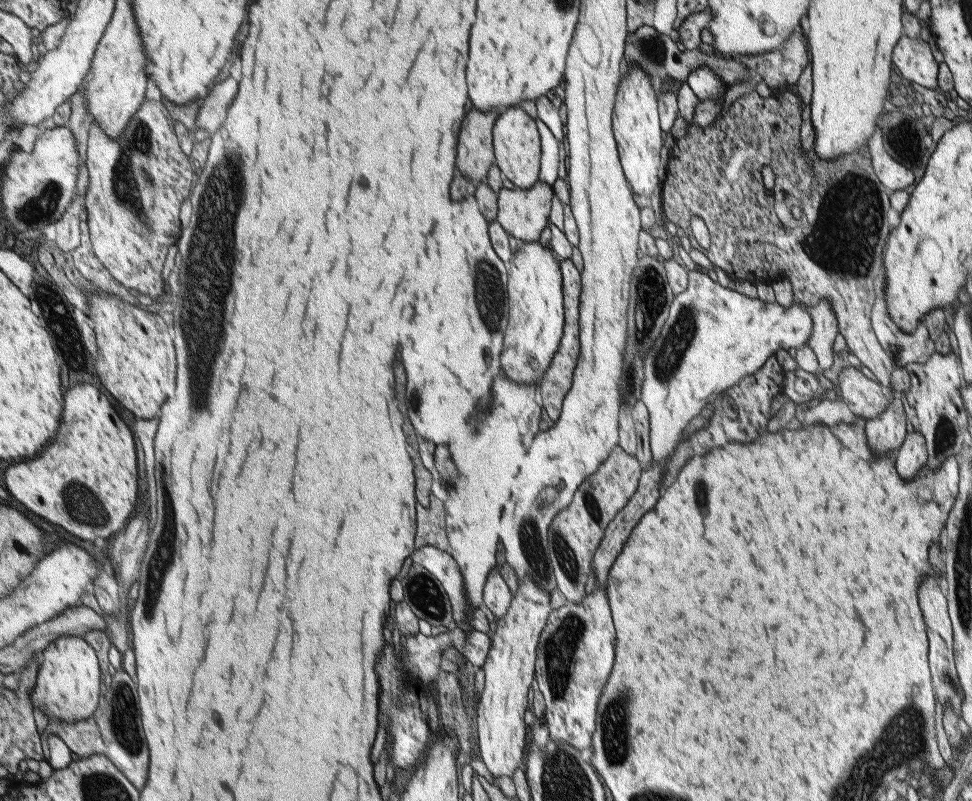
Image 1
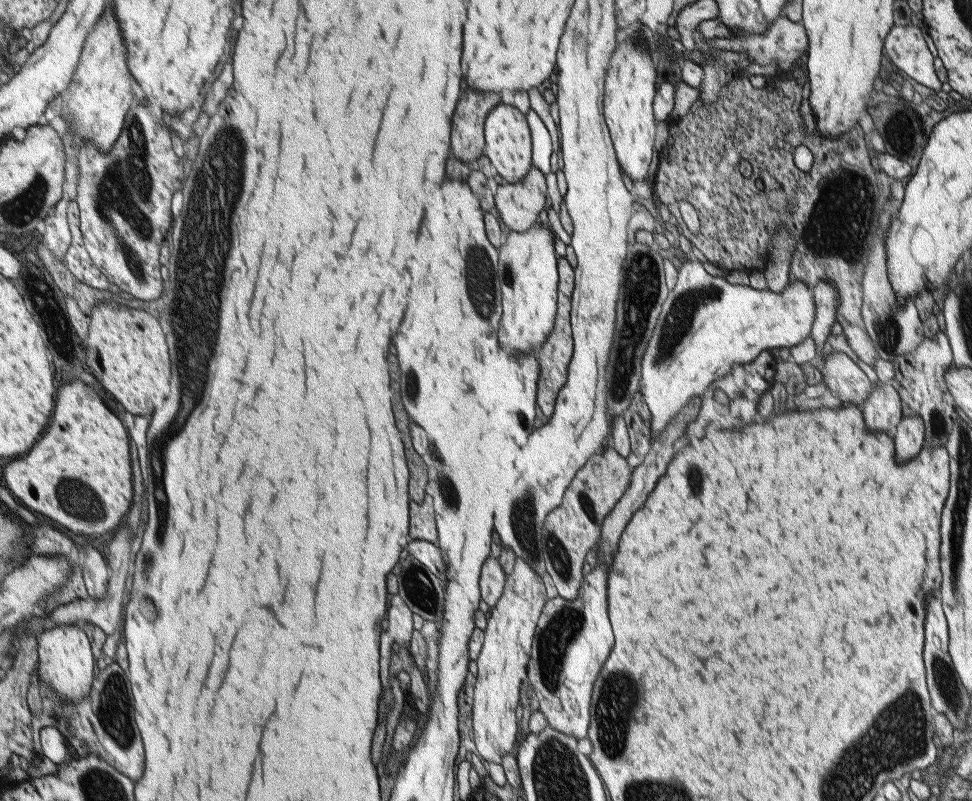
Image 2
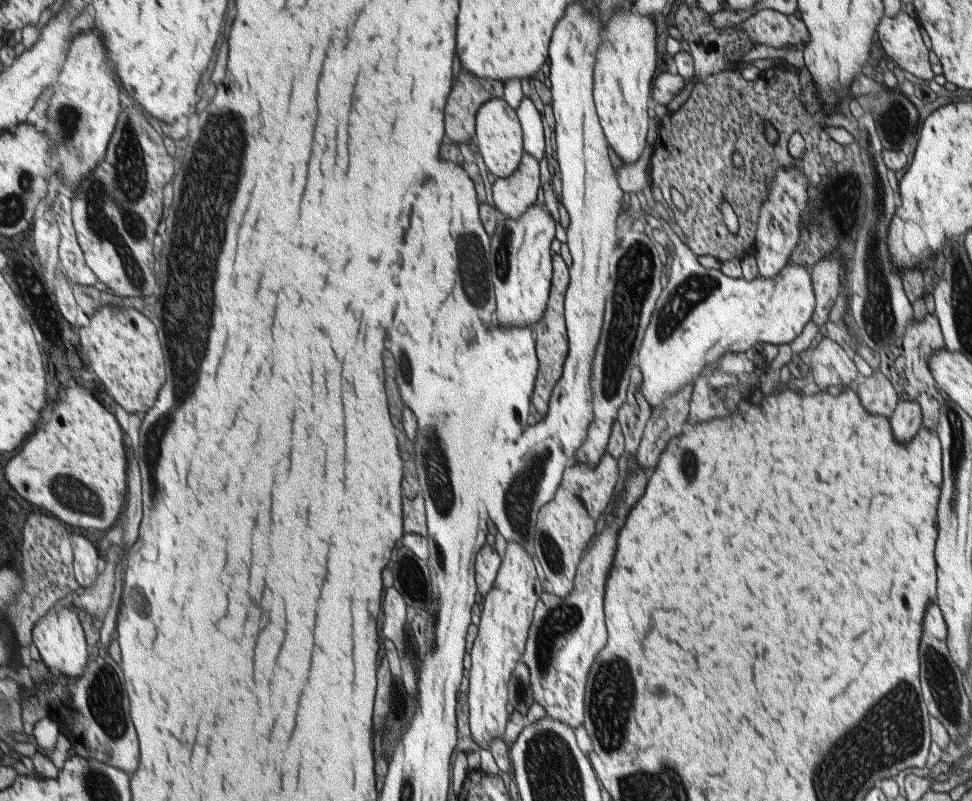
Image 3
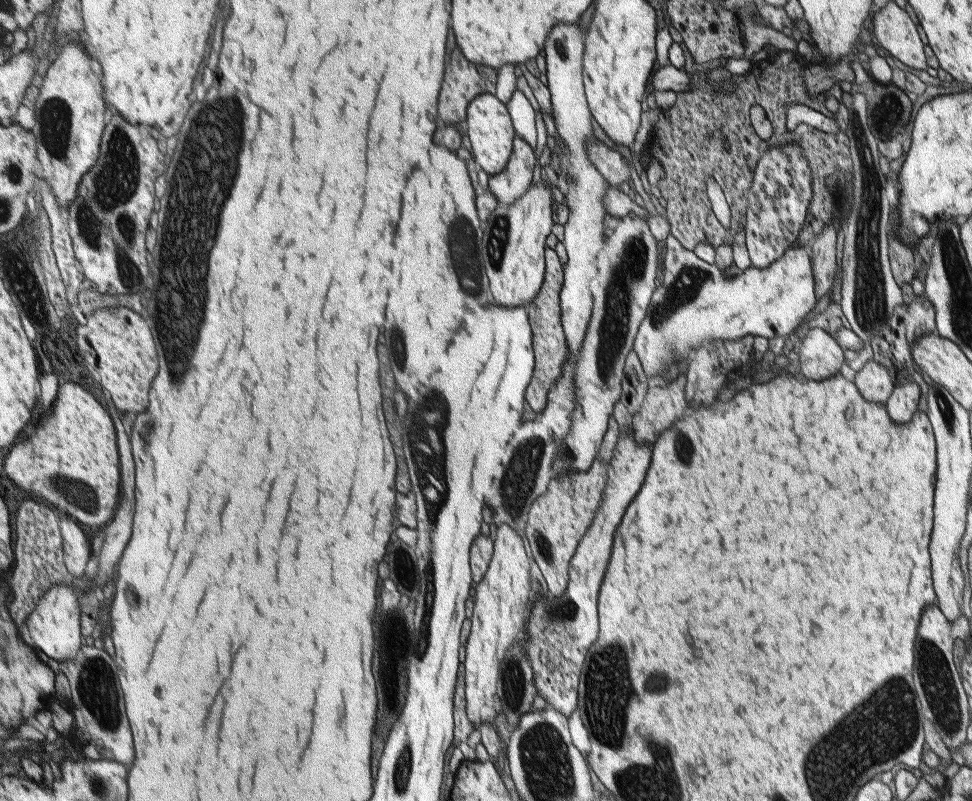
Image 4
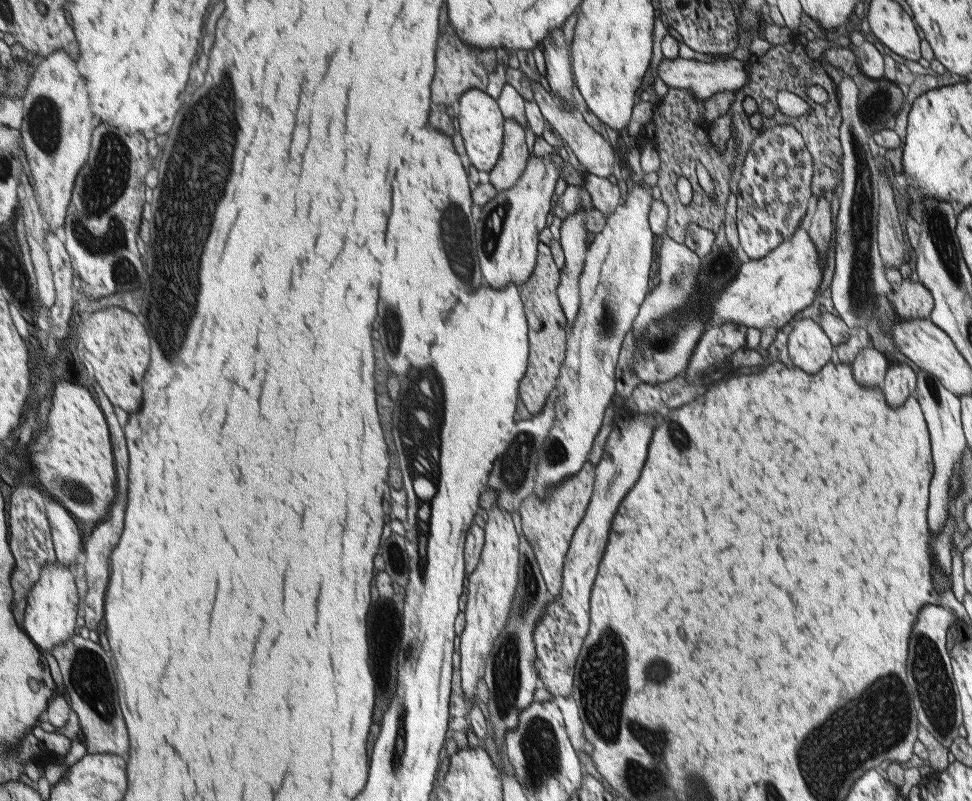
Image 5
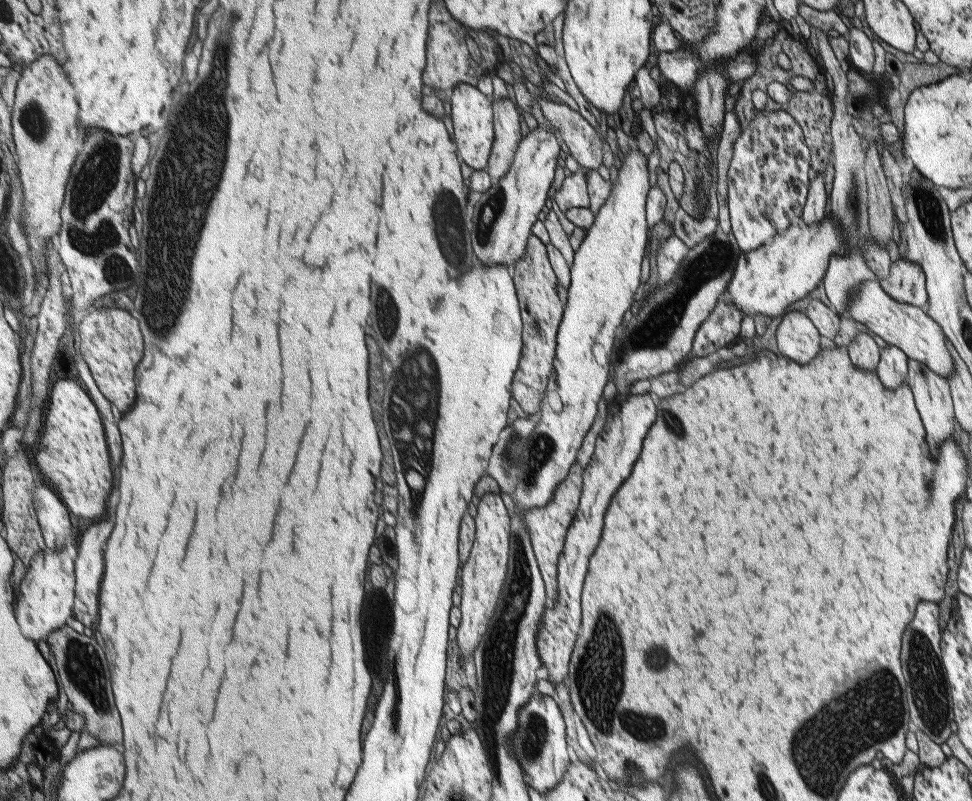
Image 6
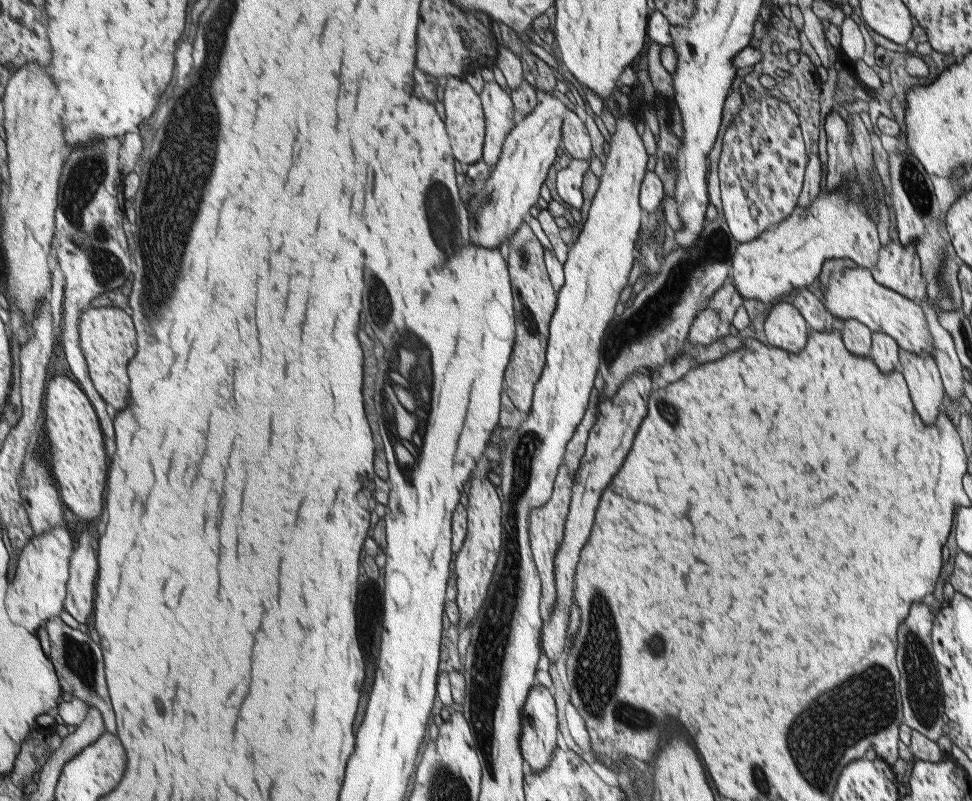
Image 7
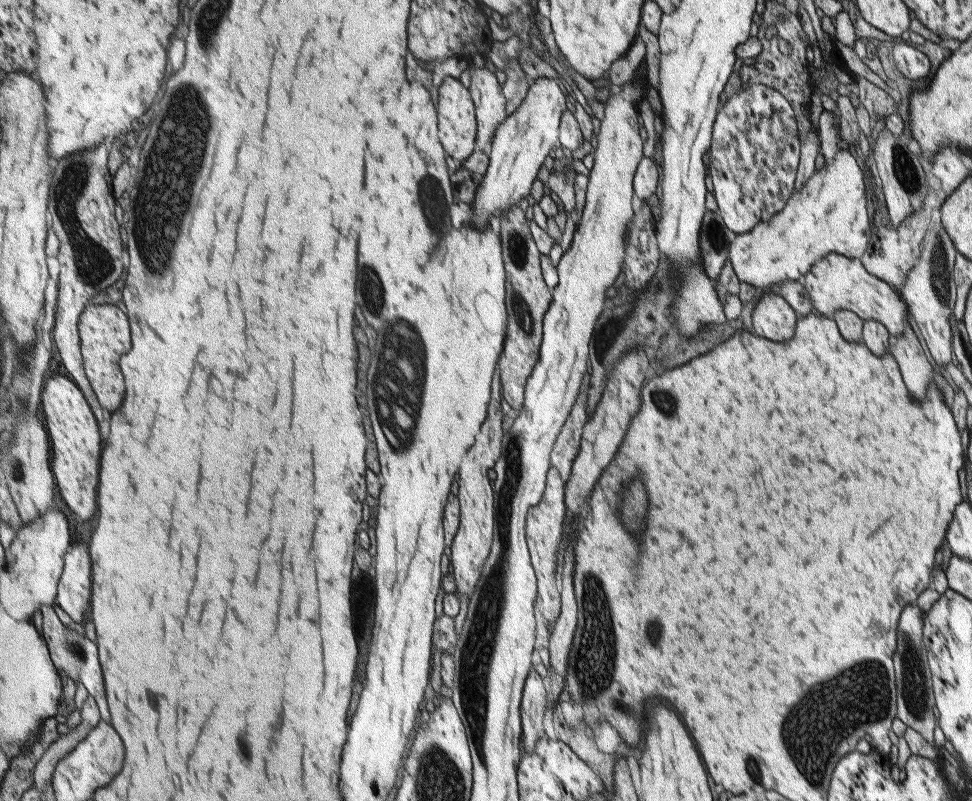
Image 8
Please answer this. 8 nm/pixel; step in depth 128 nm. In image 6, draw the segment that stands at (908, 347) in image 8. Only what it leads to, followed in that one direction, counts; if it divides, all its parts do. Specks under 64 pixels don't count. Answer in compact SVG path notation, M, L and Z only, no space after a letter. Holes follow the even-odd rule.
M909 358L908 361L908 372L905 383L910 386L914 392L916 406L918 406L919 414L922 416L922 422L926 427L927 436L928 438L932 438L932 454L936 454L936 458L938 458L940 447L942 447L948 439L952 438L954 434L954 422L956 422L956 420L954 420L955 414L949 382L943 376L932 372L923 362L912 358Z

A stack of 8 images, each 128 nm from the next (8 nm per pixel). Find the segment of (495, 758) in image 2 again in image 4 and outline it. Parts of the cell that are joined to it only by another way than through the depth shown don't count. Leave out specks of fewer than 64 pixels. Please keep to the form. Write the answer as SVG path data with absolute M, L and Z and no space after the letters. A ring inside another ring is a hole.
M506 524L500 525L498 527L498 532L494 532L493 527L492 535L495 545L495 552L492 554L492 562L490 562L489 569L487 570L487 574L480 582L475 584L476 590L476 601L474 605L474 611L472 615L472 627L471 633L467 640L467 660L464 661L465 666L465 697L466 697L466 707L467 707L467 717L470 719L470 722L478 728L482 722L494 722L494 719L499 714L496 712L496 708L494 707L494 696L496 696L496 683L499 677L499 672L501 669L500 663L503 657L506 654L506 651L515 643L517 640L521 640L524 637L524 624L525 620L525 610L527 609L527 604L529 601L529 596L531 593L531 584L530 584L530 564L528 560L528 556L526 555L526 550L524 549L524 542L522 541L522 537L511 527Z

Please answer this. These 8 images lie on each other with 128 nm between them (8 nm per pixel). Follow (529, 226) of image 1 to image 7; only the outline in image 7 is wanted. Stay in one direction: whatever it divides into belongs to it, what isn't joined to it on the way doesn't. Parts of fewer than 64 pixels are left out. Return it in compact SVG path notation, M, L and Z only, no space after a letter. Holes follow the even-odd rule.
M494 81L485 82L479 96L483 99L486 121L482 160L492 171L504 153L505 140L515 128L514 106L510 96Z

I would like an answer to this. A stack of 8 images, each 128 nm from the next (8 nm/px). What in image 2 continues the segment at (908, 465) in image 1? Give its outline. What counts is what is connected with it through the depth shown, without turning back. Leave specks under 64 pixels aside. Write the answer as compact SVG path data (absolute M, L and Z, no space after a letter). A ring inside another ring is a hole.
M905 412L902 421L898 422L893 439L897 462L908 462L922 451L925 446L924 419Z

